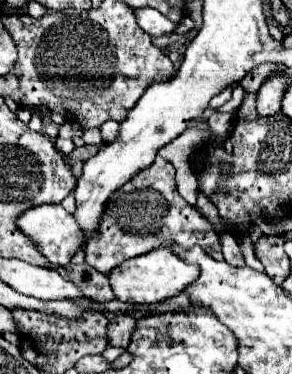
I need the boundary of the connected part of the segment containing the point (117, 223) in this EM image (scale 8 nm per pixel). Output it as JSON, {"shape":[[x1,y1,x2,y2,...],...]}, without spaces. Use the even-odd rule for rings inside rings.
{"shape":[[157,155,149,169,141,171,137,177,115,191,105,209,97,237,85,243,85,263,107,275,119,263,151,249,167,247,169,243,179,247,201,245,213,259,223,261,221,237,217,237,213,225,197,211,197,207,191,207,179,195,173,165]]}

